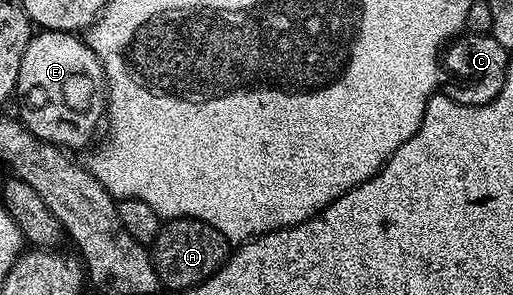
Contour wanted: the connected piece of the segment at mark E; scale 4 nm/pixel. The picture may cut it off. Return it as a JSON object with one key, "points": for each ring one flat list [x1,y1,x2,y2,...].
{"points":[[38,30,29,38,19,61,16,103,16,118,35,137,62,149,88,148,98,138,97,126,102,126,107,115,107,84,101,62,80,34]]}

